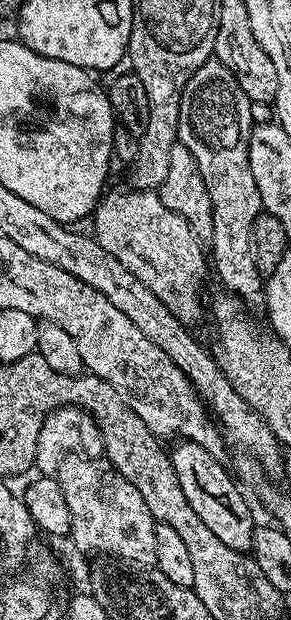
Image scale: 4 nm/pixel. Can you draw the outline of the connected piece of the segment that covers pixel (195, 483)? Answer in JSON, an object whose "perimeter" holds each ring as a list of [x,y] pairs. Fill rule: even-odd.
{"perimeter":[[[180,440],[177,445],[176,449],[171,449],[170,455],[174,474],[178,474],[178,483],[182,485],[182,494],[186,494],[186,502],[190,502],[194,514],[198,514],[198,518],[202,518],[202,522],[206,522],[209,530],[222,542],[226,542],[230,550],[247,553],[251,549],[258,524],[252,521],[252,508],[239,492],[241,489],[233,473],[229,469],[228,473],[220,465],[221,461],[202,446],[189,440]]]}

